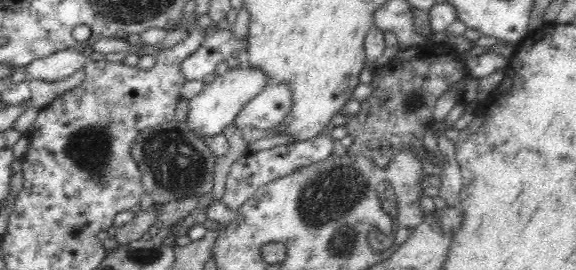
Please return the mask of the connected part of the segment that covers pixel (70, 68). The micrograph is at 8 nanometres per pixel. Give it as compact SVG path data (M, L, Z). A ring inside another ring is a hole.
M74 49L56 51L27 65L27 78L39 79L47 83L65 81L82 69L86 62L87 58L81 51L77 52Z

